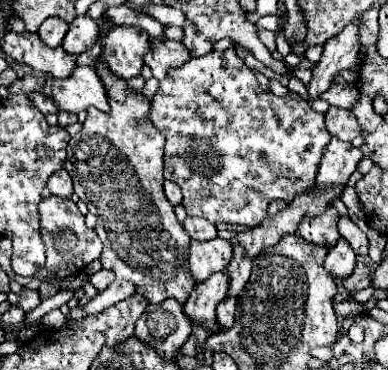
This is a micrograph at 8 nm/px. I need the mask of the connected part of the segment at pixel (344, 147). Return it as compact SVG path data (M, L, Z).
M332 137L332 141L326 145L322 161L320 161L316 187L328 189L330 185L346 183L350 179L350 175L356 171L362 157L364 157L362 151L356 149L352 143L344 143L344 141Z

